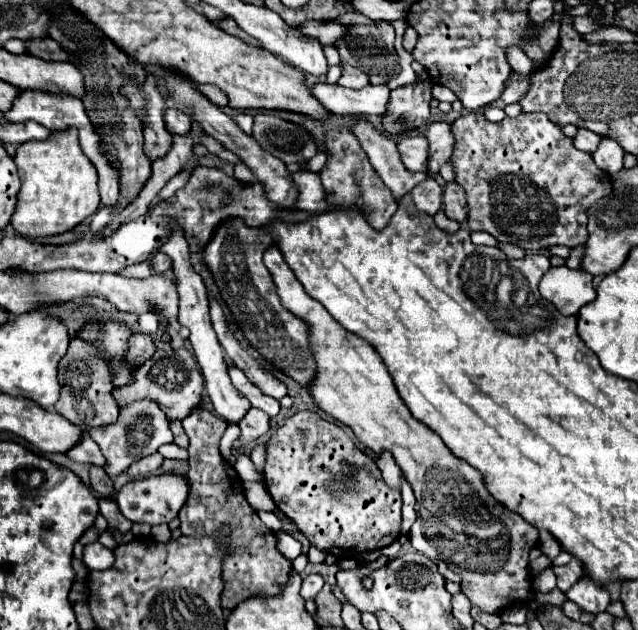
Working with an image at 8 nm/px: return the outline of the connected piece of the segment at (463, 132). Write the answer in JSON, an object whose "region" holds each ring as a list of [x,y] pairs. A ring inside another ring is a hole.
{"region":[[[467,113],[467,115],[461,115],[457,117],[453,123],[451,123],[451,133],[455,137],[455,145],[453,145],[453,155],[451,155],[451,165],[455,169],[455,181],[465,189],[465,197],[467,197],[467,205],[469,205],[469,215],[467,215],[467,223],[469,223],[469,229],[471,231],[487,231],[489,235],[493,235],[497,241],[501,243],[513,243],[521,249],[525,249],[527,253],[529,251],[537,251],[537,249],[547,249],[551,245],[565,245],[565,247],[577,247],[577,245],[583,245],[587,241],[587,207],[591,203],[595,203],[597,199],[605,197],[611,193],[611,177],[605,173],[605,171],[599,171],[599,167],[595,167],[595,161],[589,153],[585,151],[579,151],[573,147],[571,139],[565,137],[561,133],[561,127],[551,123],[547,119],[547,115],[543,113],[521,113],[519,117],[505,117],[501,123],[491,123],[485,119],[483,113]],[[529,187],[537,187],[537,193],[533,193],[529,197]]]}

